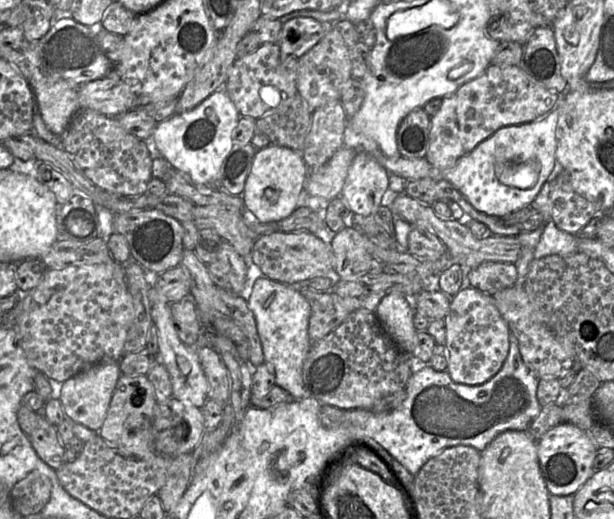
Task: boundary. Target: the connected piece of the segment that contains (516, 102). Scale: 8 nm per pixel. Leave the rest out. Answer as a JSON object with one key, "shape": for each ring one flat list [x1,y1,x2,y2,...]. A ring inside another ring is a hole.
{"shape":[[490,64,478,77,460,86,451,96,442,99,439,111,430,118,426,160,439,170,452,168,498,129,530,123,546,115,558,106,560,95,544,88,519,65]]}

